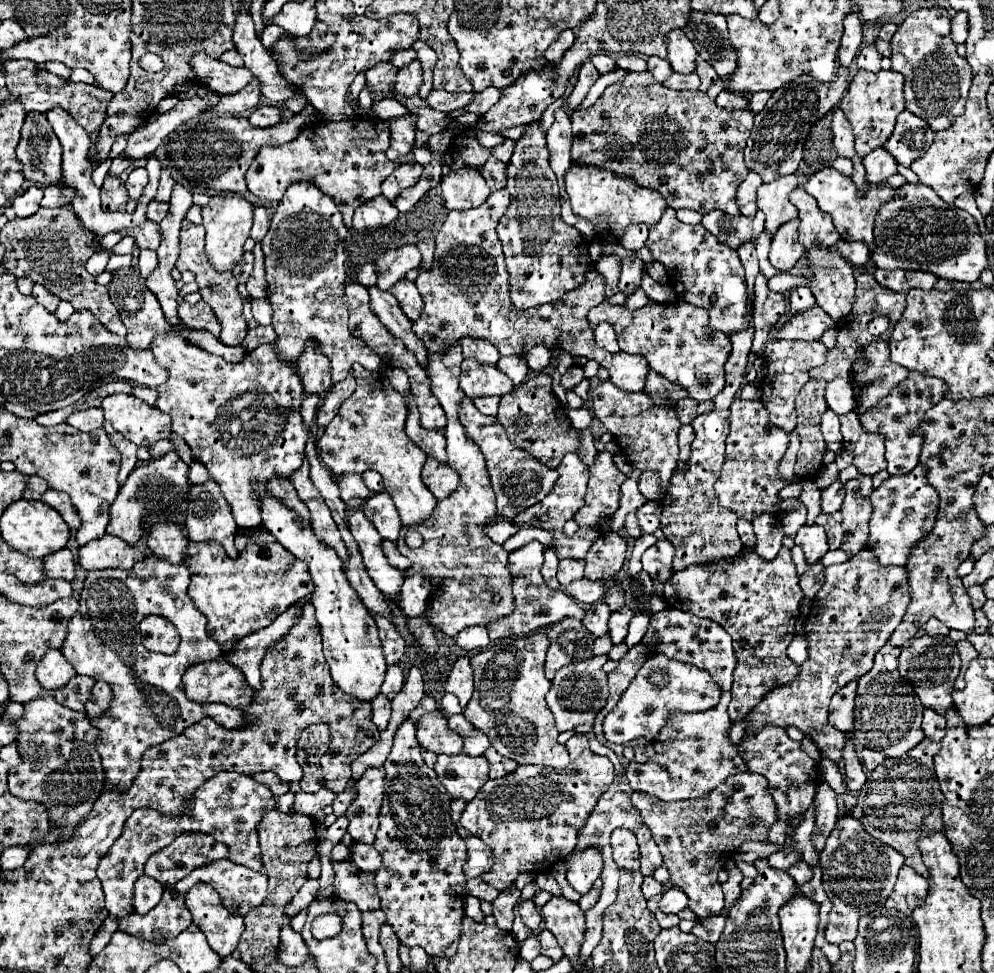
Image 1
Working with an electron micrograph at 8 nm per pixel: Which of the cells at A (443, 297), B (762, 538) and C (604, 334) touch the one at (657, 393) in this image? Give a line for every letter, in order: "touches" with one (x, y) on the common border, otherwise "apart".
A: touches (645, 378)
B: apart
C: apart

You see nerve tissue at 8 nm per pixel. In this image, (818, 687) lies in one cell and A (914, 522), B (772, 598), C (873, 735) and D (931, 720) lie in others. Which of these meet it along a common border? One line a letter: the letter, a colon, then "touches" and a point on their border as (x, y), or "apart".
A: touches (878, 561)
B: touches (771, 690)
C: touches (873, 661)
D: apart

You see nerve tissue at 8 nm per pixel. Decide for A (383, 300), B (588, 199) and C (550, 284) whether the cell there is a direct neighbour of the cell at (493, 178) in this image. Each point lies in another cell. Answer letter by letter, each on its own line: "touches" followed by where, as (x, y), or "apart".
A: apart
B: apart
C: touches (505, 176)

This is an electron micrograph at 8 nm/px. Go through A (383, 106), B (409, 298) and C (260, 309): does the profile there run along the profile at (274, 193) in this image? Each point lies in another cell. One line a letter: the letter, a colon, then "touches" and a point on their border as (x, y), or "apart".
A: touches (380, 118)
B: apart
C: apart

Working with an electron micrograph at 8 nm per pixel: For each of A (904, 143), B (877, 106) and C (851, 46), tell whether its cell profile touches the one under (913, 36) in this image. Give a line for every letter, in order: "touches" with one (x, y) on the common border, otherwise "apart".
A: touches (920, 118)
B: touches (903, 84)
C: apart

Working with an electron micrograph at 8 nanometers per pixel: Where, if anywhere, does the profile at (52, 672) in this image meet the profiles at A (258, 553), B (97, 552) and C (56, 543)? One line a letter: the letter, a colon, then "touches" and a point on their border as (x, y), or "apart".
A: apart
B: apart
C: apart

